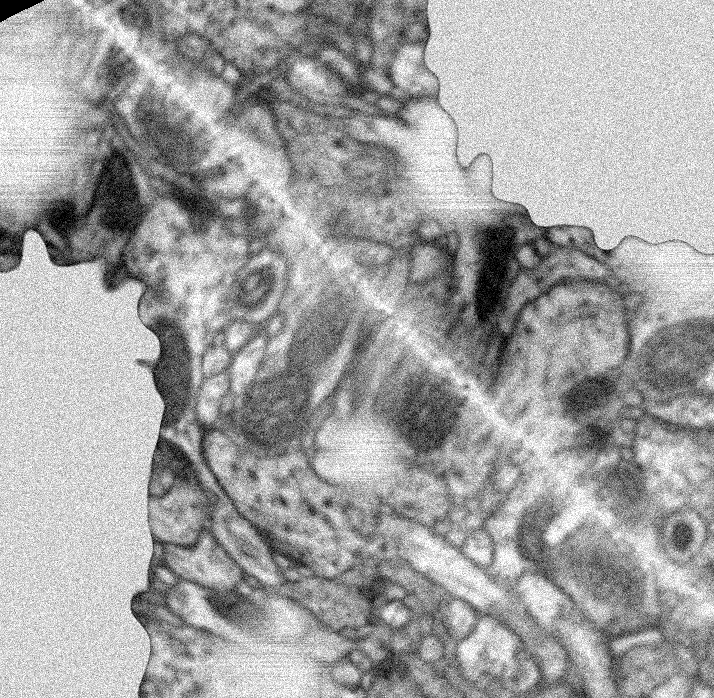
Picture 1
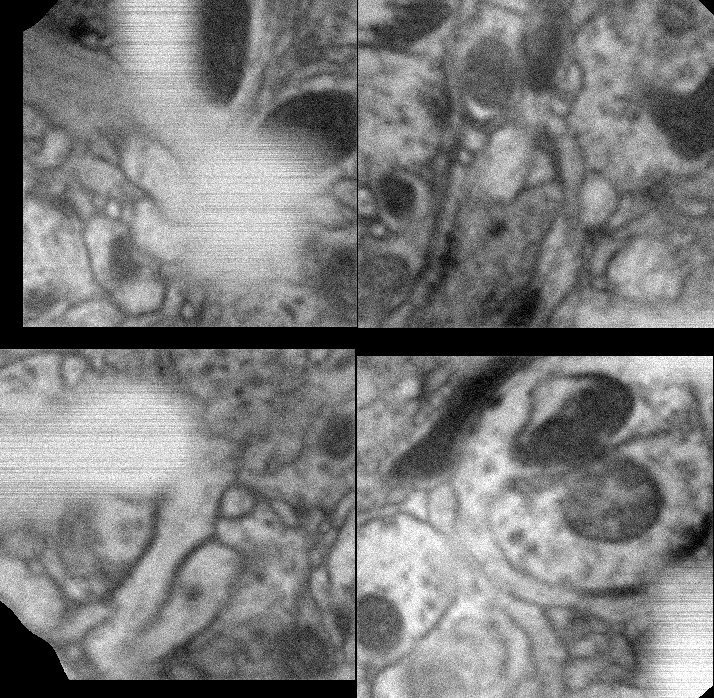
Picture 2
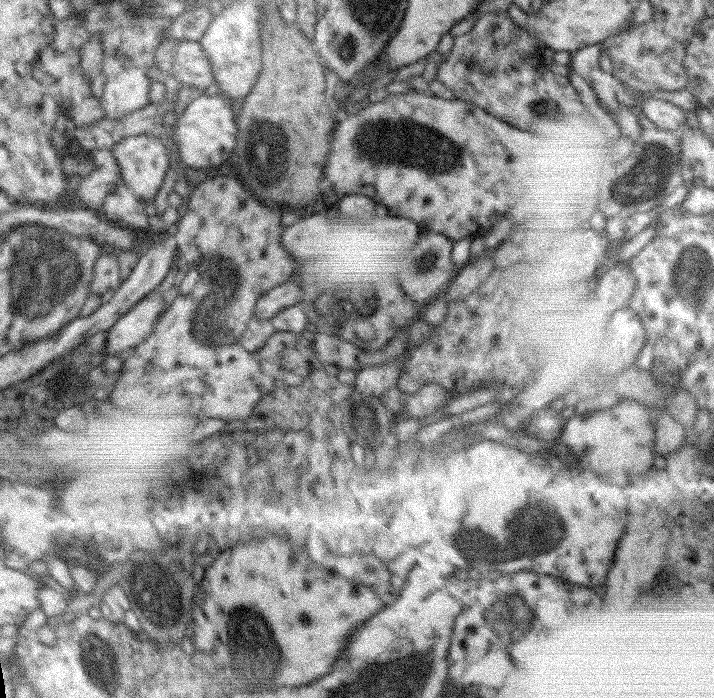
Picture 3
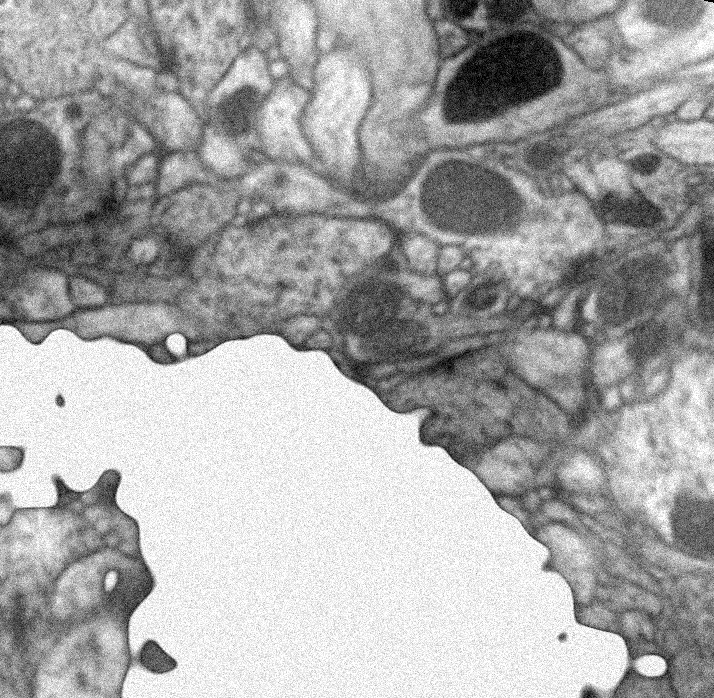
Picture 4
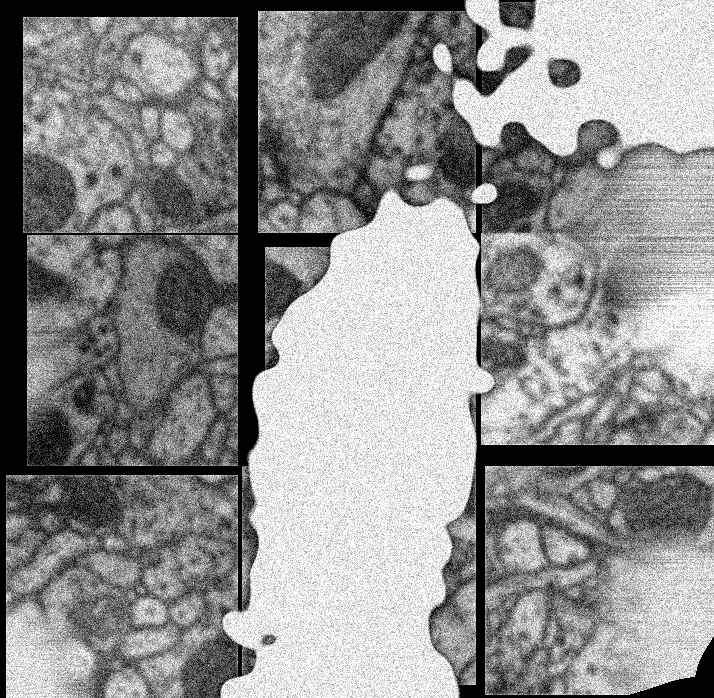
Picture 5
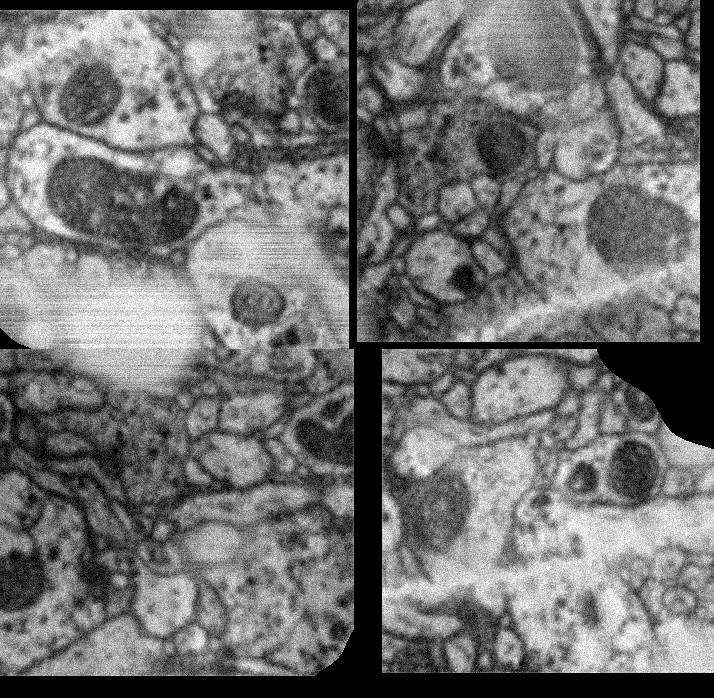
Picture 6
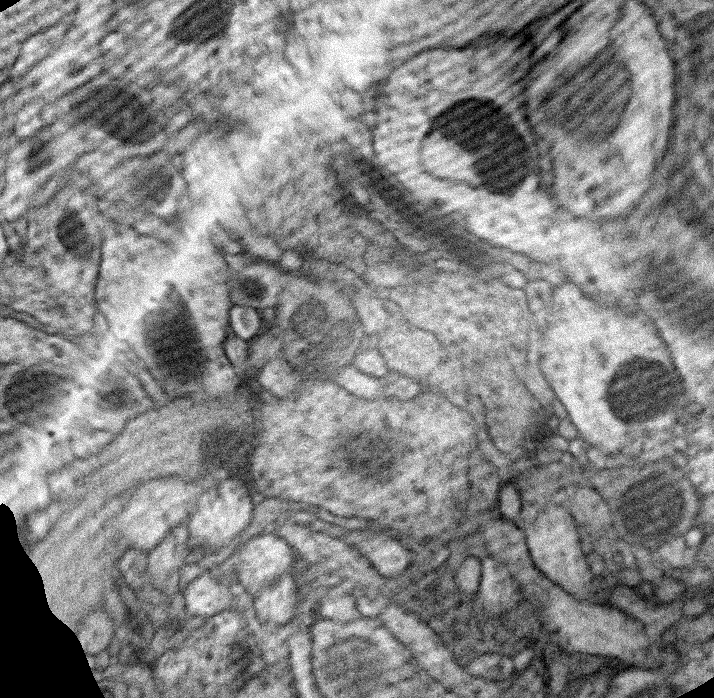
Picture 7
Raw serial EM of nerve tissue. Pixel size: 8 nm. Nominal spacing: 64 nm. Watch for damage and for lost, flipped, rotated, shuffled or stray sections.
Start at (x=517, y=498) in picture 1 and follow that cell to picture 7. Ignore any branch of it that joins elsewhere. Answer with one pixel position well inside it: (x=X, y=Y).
(x=554, y=483)

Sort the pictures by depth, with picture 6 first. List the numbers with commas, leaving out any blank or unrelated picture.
6, 5, 3, 7, 2, 4, 1

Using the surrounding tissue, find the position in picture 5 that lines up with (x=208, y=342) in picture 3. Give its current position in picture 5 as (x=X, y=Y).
(x=55, y=174)

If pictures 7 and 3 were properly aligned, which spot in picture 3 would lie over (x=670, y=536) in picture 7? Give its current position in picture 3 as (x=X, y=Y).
(x=133, y=600)

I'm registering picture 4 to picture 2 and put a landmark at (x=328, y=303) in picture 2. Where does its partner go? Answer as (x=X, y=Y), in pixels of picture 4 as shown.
(x=345, y=308)

